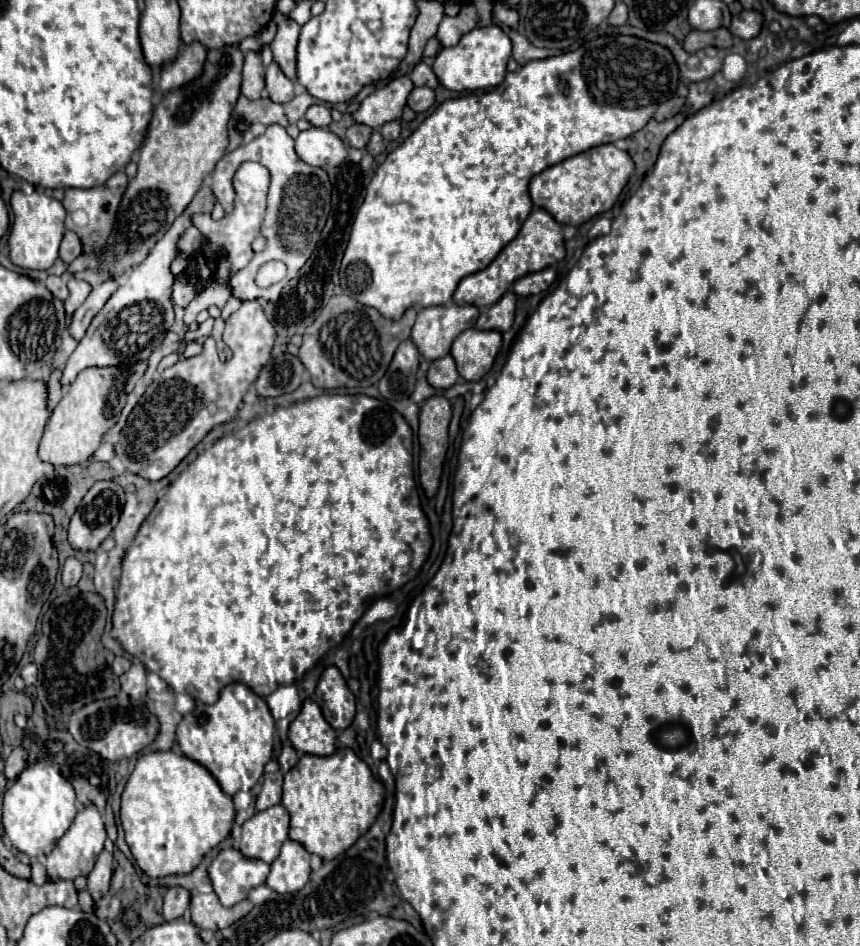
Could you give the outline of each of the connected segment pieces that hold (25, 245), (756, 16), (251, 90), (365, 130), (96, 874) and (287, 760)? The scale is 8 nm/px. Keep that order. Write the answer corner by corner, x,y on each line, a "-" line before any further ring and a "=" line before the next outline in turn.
37,187
32,194
22,190
14,191
10,207
14,213
14,223
8,239
10,261
22,269
50,269
58,259
58,247
64,235
66,211
62,203
56,201
46,189
=
742,11
740,15
732,17
730,33
740,39
754,39
764,25
764,15
760,11
=
256,51
246,53
244,61
244,79
242,79
242,95
260,99
264,89
264,65
=
354,123
348,131
346,131
346,137
348,137
348,143
356,149
364,149
366,143
370,141
370,135
372,135
372,127
368,125
360,125
360,123
=
106,849
100,853
94,869
88,873
88,891
94,901
98,901
102,895
108,893
112,879
112,853
=
288,741
282,747
282,753
278,757
278,763
280,763
280,771
282,773
286,773
288,769
292,769
298,763
298,753
296,753
296,749

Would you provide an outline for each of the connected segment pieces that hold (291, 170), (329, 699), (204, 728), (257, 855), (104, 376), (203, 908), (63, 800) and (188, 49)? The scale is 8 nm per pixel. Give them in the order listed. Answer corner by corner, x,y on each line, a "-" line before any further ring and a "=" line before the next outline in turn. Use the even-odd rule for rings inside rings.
268,125
268,129
262,135
254,137
246,145
240,145
238,149
234,149
232,153
224,155
218,161
218,165
216,165
214,173
212,173
210,189
216,195
216,201
224,207
224,211
232,209
234,189
228,187
228,183
232,181
236,169
244,161
258,161
260,165
268,167
268,171
272,175
270,193
268,193
268,211
266,211
266,219
264,219
264,225
262,225
262,235
268,239
268,247
262,253
256,253
254,259
250,261
250,265
244,267
240,273
236,273
230,279
230,291
232,291
232,295
236,295
242,301
256,299
256,297
262,297
266,301
276,301
280,297
280,291
284,289
284,285
292,277
296,277
296,273
308,261
316,241
320,239
320,231
324,229
326,217
330,213
332,185
330,185
328,175
326,175
324,169
312,167
312,165
304,163
300,157
296,159
294,139
286,133
286,129
282,125
-
272,259
284,261
288,265
288,275
286,275
284,281
280,281
280,283
276,283
276,285
268,287
268,289
260,289
254,283
256,271
258,271
260,263
266,263
266,261
272,261
=
326,667
318,681
318,691
322,693
324,705
332,713
332,727
334,729
346,729
356,713
356,699
350,693
342,673
338,667
=
236,681
226,685
220,691
220,697
216,703
212,705
198,703
196,713
190,711
188,715
184,715
184,719
176,729
176,741
186,757
202,763
218,779
226,795
234,795
240,789
250,791
264,775
264,765
270,761
272,749
274,749
274,719
266,701
260,695
256,695
252,689
248,689
248,685
=
282,805
256,811
242,825
240,851
246,857
272,863
288,839
288,811
=
88,367
84,369
74,383
70,383
68,393
60,399
52,411
42,441
40,441
40,459
52,465
84,465
92,453
98,449
102,435
116,425
120,419
126,385
130,379
130,369
120,367
=
192,893
190,899
190,913
192,923
200,929
226,929
228,925
236,923
240,917
252,911
252,903
248,899
236,903
234,907
220,905
220,899
214,893
=
44,757
44,761
28,765
6,791
2,803
2,825
12,845
34,859
52,851
52,845
56,845
56,841
68,831
68,825
72,825
76,811
76,793
70,781
64,779
=
198,41
184,45
184,49
178,53
178,57
170,63
162,65
162,79
160,79
160,91
166,93
168,89
178,89
180,85
192,81
192,77
200,75
200,69
206,61
206,47

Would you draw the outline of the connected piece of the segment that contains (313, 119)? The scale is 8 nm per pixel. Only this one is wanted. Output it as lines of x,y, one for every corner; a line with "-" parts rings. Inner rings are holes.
310,105
306,111
306,119
316,127
328,127
332,123
330,109
324,105

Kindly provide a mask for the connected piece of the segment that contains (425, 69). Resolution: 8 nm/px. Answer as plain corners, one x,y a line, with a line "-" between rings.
420,61
420,63
418,63
414,69
412,69
410,79
412,79
412,83
414,83
416,87
426,85
426,87
434,89
434,87
438,85
438,79
436,79
436,75
434,75
432,67
430,67
430,65
426,65
424,61

